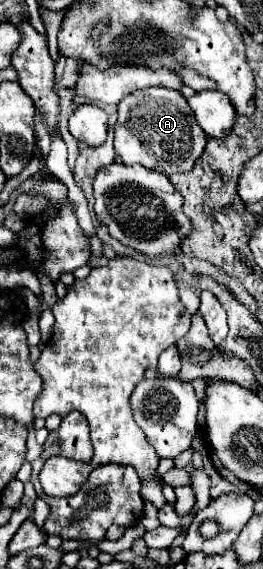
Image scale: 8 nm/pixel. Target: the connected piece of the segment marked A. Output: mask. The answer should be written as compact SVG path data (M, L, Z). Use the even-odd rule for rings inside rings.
M148 87L126 95L118 103L118 121L114 125L114 149L124 165L144 165L148 169L170 173L192 171L194 161L202 155L206 133L196 123L190 105L176 89Z

